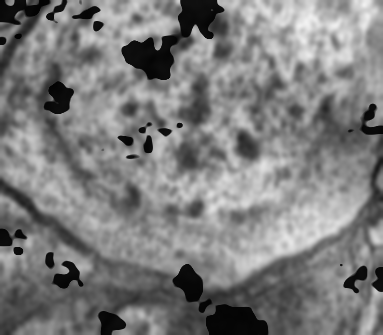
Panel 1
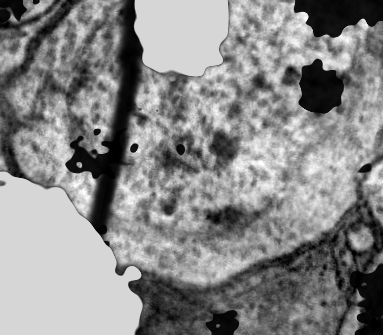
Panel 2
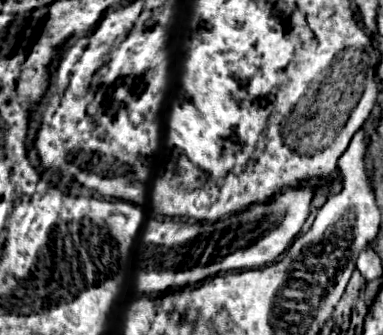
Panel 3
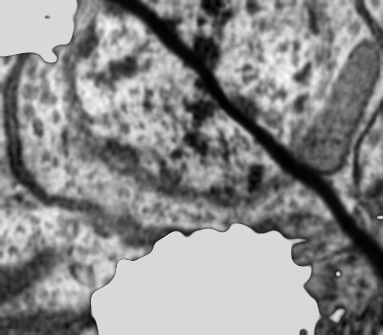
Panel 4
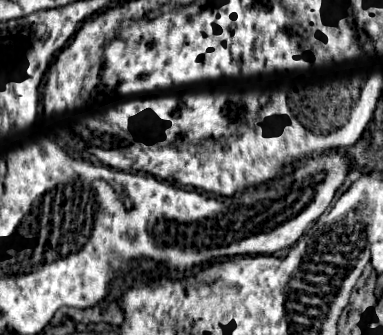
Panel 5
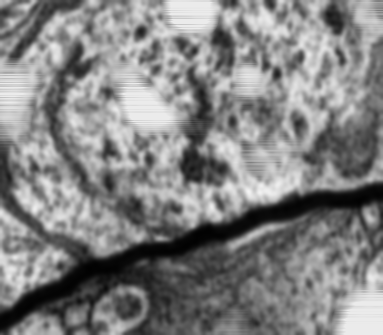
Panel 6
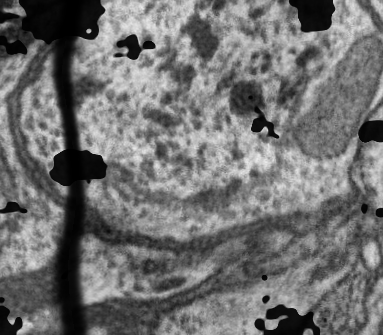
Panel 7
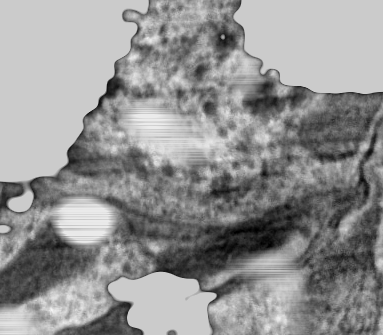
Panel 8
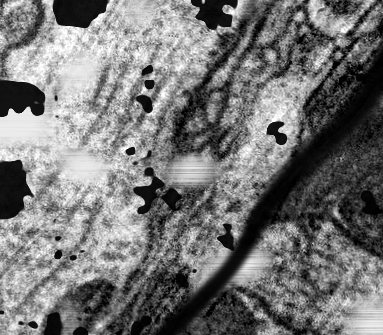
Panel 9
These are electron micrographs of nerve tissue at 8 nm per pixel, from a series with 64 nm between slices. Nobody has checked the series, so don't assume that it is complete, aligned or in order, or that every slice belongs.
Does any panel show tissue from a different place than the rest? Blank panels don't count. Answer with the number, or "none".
9

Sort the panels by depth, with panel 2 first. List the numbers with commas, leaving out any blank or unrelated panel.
2, 1, 6, 4, 7, 8, 3, 5

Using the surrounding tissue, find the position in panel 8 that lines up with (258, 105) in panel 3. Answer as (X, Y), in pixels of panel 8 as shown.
(275, 108)

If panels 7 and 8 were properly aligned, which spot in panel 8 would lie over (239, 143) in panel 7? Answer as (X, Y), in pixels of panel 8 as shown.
(251, 143)

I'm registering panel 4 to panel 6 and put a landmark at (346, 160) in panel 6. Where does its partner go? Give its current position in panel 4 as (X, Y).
(318, 158)

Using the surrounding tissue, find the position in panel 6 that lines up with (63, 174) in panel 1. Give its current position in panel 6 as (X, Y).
(71, 194)

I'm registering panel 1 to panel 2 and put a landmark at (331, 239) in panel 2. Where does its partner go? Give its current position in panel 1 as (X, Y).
(350, 234)

